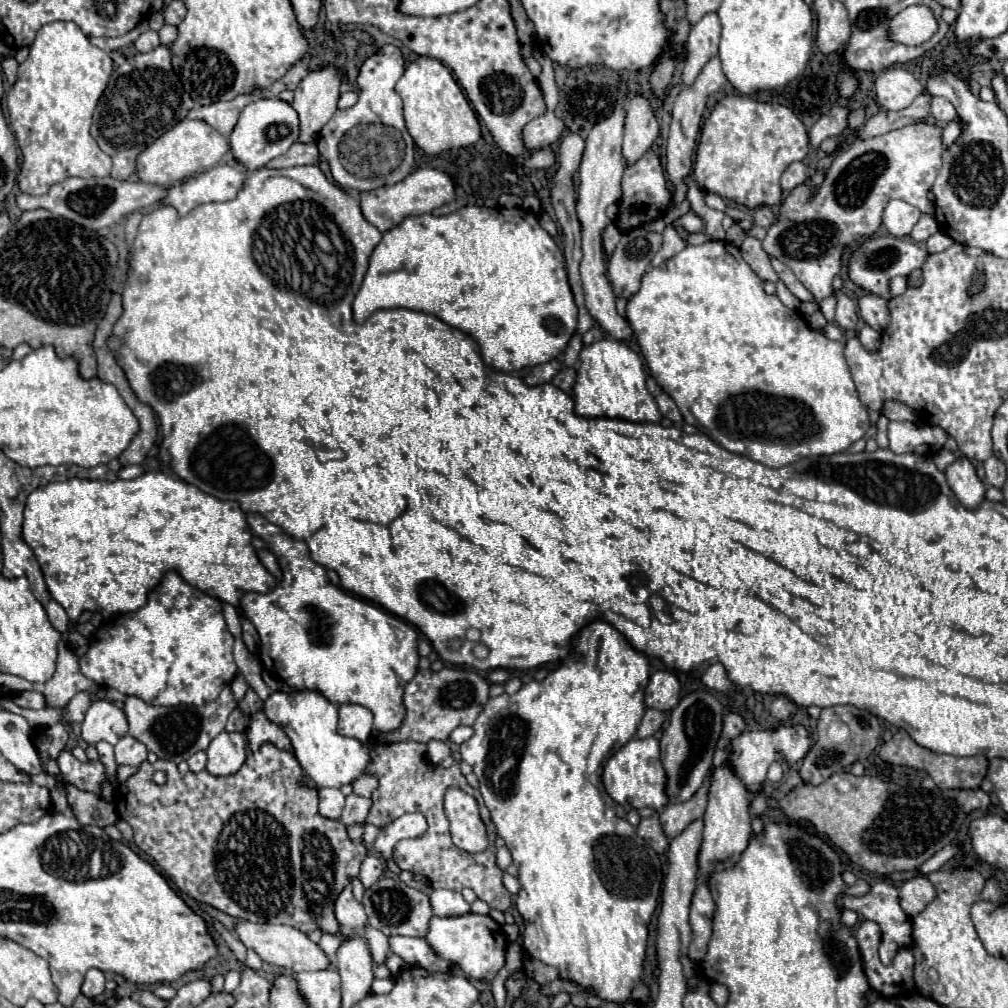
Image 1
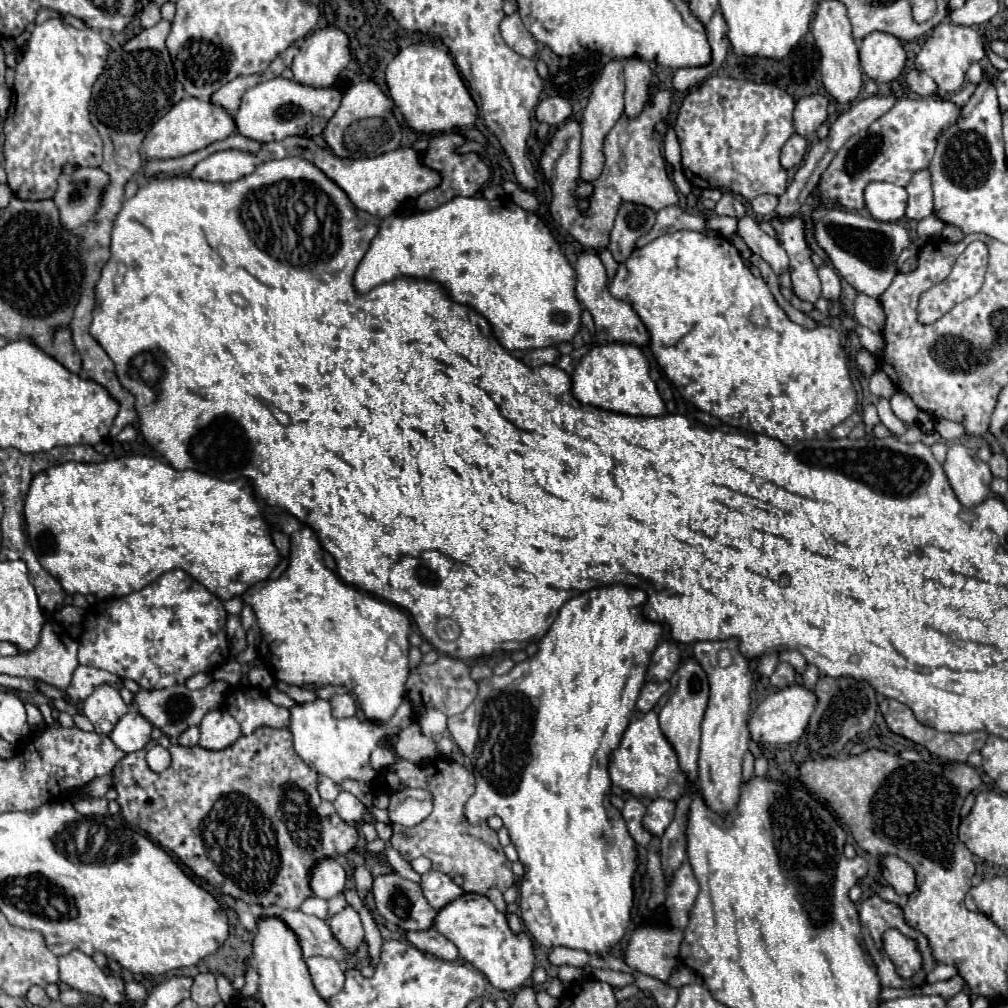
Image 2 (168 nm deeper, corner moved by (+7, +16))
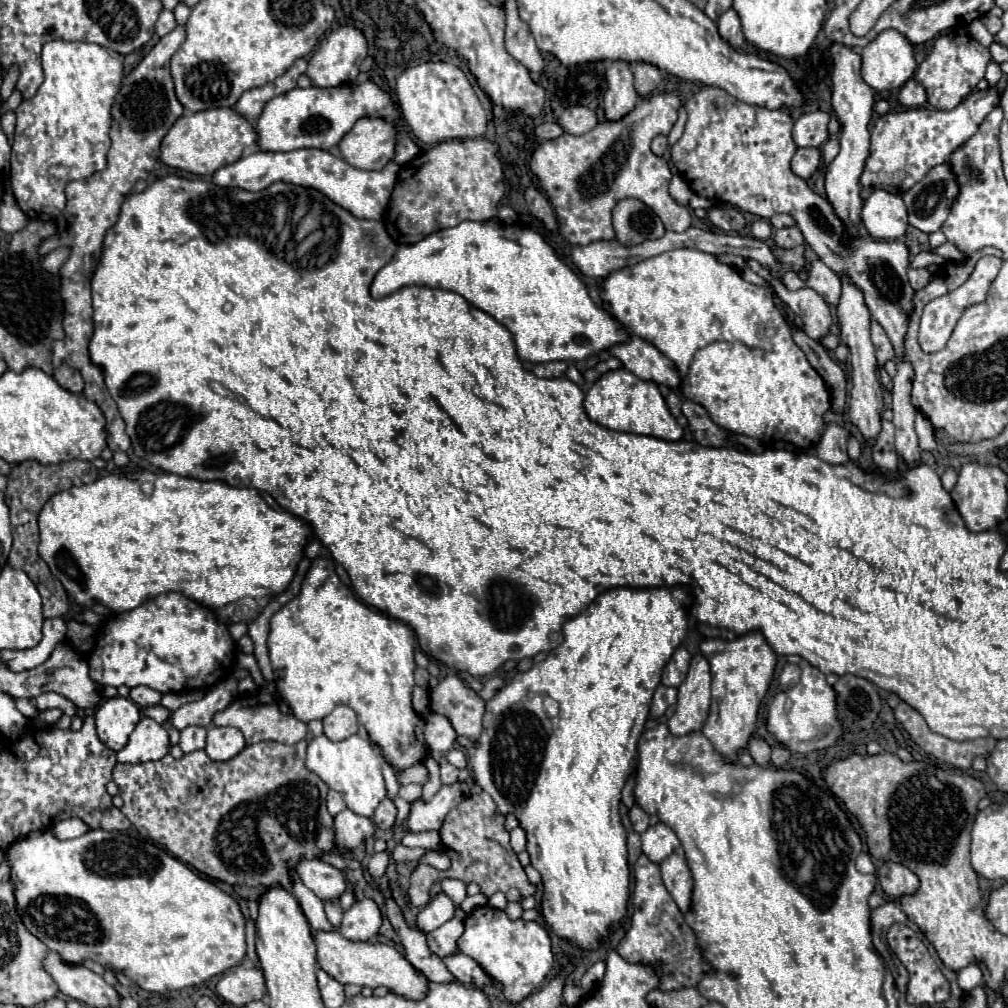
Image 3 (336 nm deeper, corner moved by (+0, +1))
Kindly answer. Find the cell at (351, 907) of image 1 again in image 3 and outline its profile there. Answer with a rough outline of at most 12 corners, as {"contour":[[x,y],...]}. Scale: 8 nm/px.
{"contour":[[301,859],[295,871],[323,901],[347,889],[345,875],[321,859]]}

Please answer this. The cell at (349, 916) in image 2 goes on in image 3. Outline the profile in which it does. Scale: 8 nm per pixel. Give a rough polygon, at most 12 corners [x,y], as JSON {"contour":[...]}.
{"contour":[[371,899],[345,911],[339,933],[369,941],[381,927],[381,911]]}

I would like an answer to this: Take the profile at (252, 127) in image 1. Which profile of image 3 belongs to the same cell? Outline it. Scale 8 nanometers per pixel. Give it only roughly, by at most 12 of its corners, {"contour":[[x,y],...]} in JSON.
{"contour":[[373,81],[295,87],[257,121],[263,151],[335,147],[361,117],[395,127],[393,161],[419,153]]}

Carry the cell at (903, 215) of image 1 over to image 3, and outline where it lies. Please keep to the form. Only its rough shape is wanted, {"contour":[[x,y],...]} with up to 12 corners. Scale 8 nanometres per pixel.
{"contour":[[883,189],[865,199],[869,235],[899,239],[907,229],[901,195]]}

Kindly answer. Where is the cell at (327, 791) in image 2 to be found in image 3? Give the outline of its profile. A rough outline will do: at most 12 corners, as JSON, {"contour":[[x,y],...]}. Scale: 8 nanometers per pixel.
{"contour":[[337,791],[327,795],[327,807],[331,815],[345,809],[345,801]]}

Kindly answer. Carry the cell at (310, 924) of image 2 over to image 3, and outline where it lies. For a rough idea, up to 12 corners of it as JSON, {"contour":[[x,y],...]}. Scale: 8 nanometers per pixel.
{"contour":[[317,933],[317,961],[339,983],[419,1001],[429,979],[397,947]]}

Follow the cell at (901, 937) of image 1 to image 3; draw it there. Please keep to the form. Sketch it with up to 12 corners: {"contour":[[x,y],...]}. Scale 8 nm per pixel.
{"contour":[[907,925],[887,943],[911,973],[907,1003],[935,1005],[951,997],[949,981]]}

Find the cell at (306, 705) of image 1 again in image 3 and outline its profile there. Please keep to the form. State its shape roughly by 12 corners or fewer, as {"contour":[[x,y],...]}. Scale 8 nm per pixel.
{"contour":[[359,735],[311,739],[307,769],[371,817],[387,797],[383,757]]}

